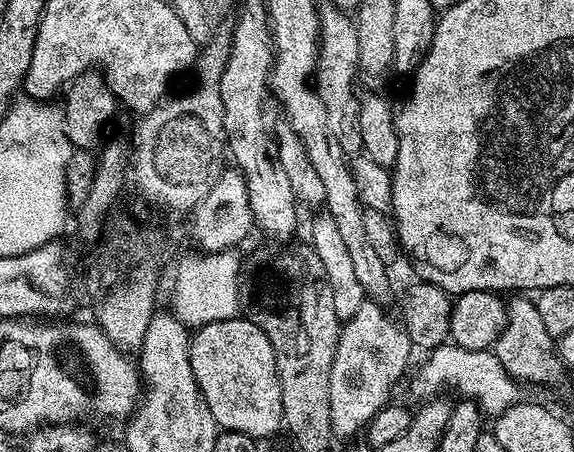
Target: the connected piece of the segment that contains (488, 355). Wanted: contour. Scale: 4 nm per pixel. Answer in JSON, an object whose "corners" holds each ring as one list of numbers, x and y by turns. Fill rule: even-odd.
{"corners":[[450,341,428,352,424,358,425,364,413,379,413,391,417,395,437,397,448,387,451,391,458,391,458,396,474,400,490,417,502,415,513,403,522,402,522,384,509,375,507,369,503,369,499,357,492,350,472,351]]}

